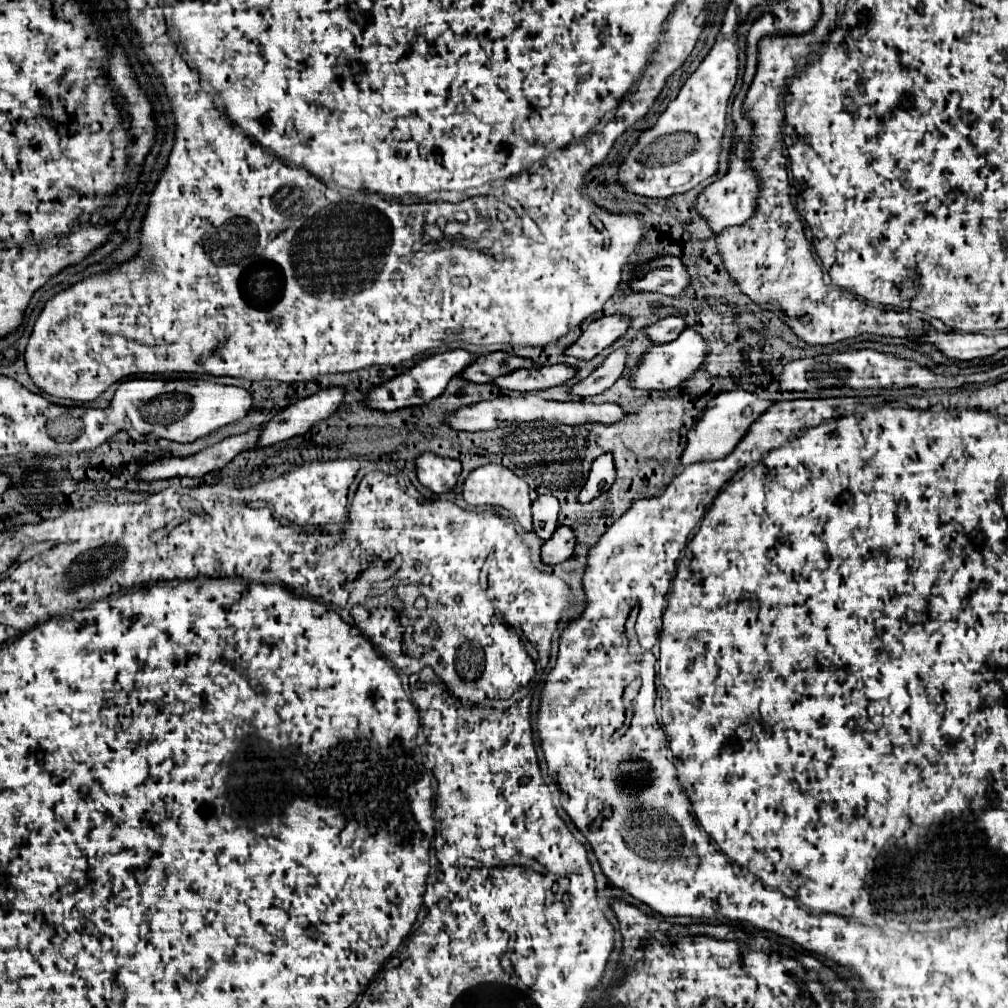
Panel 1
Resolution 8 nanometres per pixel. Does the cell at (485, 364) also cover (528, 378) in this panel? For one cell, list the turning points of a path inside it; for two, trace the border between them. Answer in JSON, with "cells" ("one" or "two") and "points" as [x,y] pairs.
{"cells":"two","points":[[494,382],[497,378],[500,378],[504,375],[512,374],[514,371],[523,368],[531,369],[537,366]]}

